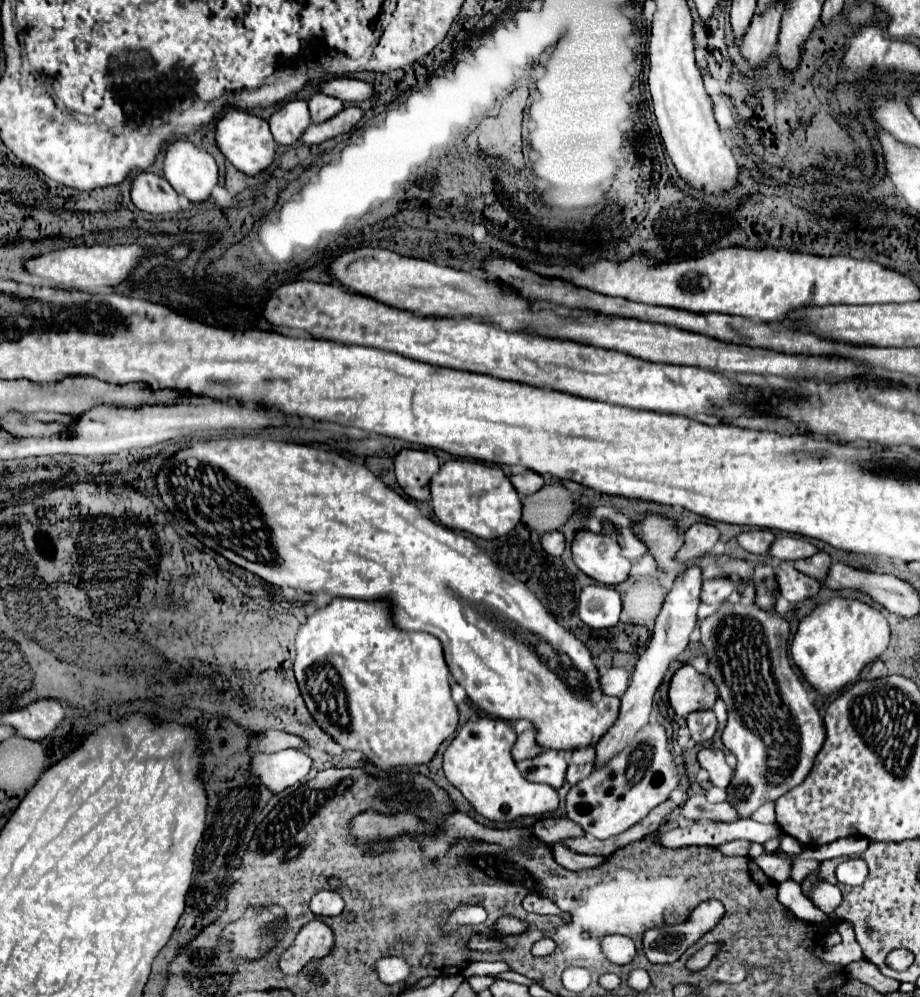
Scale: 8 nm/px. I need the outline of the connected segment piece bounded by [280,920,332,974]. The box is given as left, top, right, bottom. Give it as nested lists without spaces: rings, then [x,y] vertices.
[[[312,920],[308,922],[300,934],[296,936],[294,944],[282,952],[280,956],[280,968],[286,974],[298,974],[304,970],[304,966],[312,960],[322,958],[324,954],[328,954],[328,946],[320,940],[330,940],[330,948],[332,948],[332,932],[330,928],[320,922],[320,920]]]

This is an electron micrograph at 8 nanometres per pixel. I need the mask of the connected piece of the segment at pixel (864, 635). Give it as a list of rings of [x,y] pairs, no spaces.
[[[832,598],[814,608],[814,612],[800,622],[790,654],[806,682],[818,690],[822,698],[828,698],[848,684],[854,684],[860,678],[860,672],[884,654],[888,642],[890,628],[878,610],[862,604],[860,600]]]

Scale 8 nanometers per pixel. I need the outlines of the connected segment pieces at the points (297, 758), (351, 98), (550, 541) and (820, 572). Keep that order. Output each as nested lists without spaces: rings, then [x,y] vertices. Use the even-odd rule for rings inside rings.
[[[282,750],[274,754],[256,754],[248,772],[260,780],[270,792],[278,794],[298,784],[310,772],[310,758],[298,750]]]
[[[334,78],[322,84],[320,92],[340,98],[342,102],[364,102],[376,96],[376,90],[370,84],[360,82],[360,80],[350,80],[350,78]]]
[[[560,530],[548,532],[548,534],[544,534],[544,538],[542,538],[542,548],[544,548],[550,556],[562,556],[564,546],[566,546],[566,540],[564,540],[564,534],[562,534]]]
[[[818,552],[814,554],[812,558],[806,558],[806,560],[796,560],[794,562],[794,568],[804,572],[806,576],[812,576],[816,578],[818,582],[824,582],[824,576],[828,576],[828,568],[830,568],[830,556],[826,552]]]

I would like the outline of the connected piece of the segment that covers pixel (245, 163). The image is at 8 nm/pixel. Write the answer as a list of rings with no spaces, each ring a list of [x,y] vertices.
[[[230,108],[216,124],[216,144],[220,148],[220,152],[244,174],[248,176],[258,176],[260,172],[264,172],[272,162],[274,162],[274,154],[276,154],[276,142],[270,134],[268,122],[248,114],[244,110],[236,110]]]

